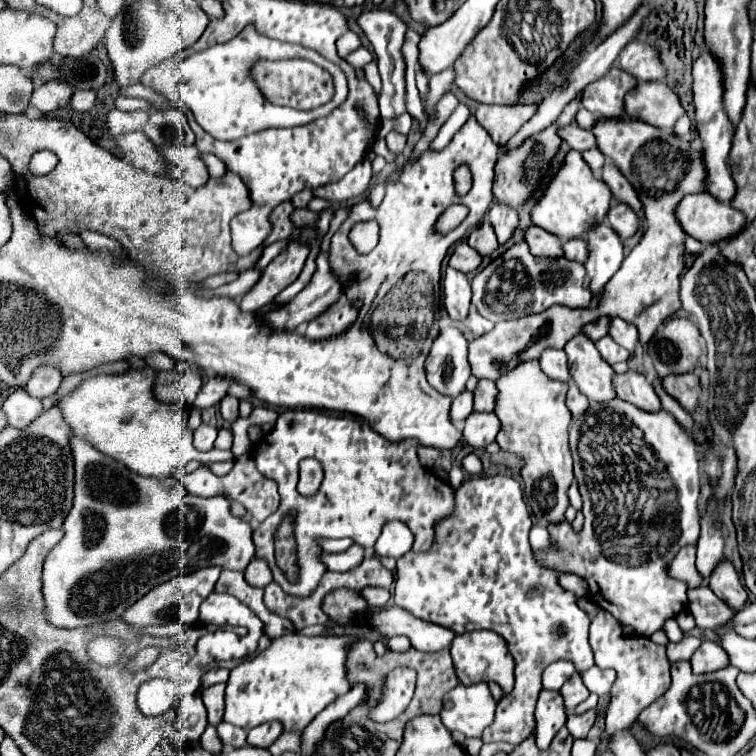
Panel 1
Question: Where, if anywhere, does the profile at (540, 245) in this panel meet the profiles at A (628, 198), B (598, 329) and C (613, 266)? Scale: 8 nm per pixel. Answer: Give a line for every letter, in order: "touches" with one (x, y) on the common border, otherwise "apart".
A: apart
B: apart
C: apart

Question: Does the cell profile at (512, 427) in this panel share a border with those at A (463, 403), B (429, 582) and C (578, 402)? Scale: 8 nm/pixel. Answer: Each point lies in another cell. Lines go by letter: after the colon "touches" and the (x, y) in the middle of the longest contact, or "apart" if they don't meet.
A: apart
B: touches (527, 503)
C: touches (565, 402)

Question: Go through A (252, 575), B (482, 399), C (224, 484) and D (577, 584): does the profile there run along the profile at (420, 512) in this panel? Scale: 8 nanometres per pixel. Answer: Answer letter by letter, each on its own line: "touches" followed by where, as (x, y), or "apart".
A: touches (266, 564)
B: apart
C: touches (271, 479)
D: apart

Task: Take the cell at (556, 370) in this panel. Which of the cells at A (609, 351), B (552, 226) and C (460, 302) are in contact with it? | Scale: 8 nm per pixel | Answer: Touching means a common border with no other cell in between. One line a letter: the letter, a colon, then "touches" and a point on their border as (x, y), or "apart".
A: apart
B: apart
C: apart

